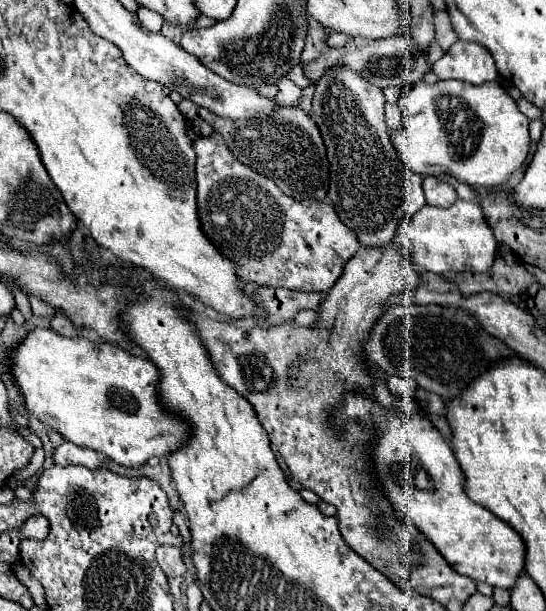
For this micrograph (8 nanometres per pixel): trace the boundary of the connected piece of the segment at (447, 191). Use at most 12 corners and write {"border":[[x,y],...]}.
{"border":[[425,177],[429,205],[451,207],[457,201],[453,185]]}

